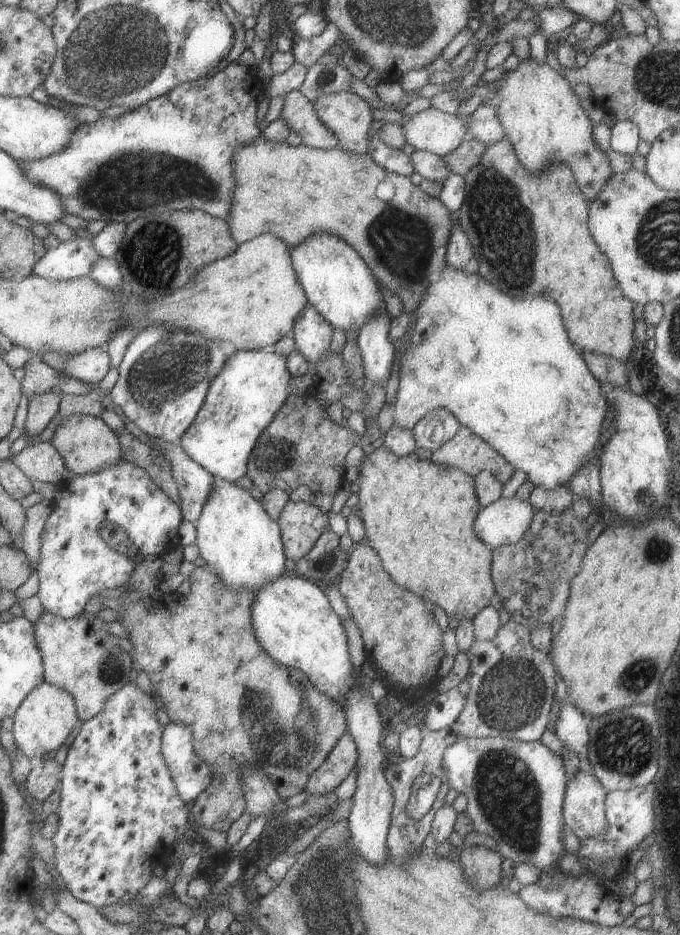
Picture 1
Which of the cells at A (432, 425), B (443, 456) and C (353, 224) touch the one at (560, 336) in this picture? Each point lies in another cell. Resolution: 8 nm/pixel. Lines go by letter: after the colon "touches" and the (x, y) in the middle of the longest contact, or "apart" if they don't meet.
A: touches (436, 407)
B: touches (488, 445)
C: touches (427, 285)

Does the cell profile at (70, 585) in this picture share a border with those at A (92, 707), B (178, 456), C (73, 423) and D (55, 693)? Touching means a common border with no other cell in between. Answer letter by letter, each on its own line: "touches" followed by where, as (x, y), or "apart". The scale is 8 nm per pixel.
A: touches (60, 616)
B: touches (179, 511)
C: touches (97, 469)
D: apart

